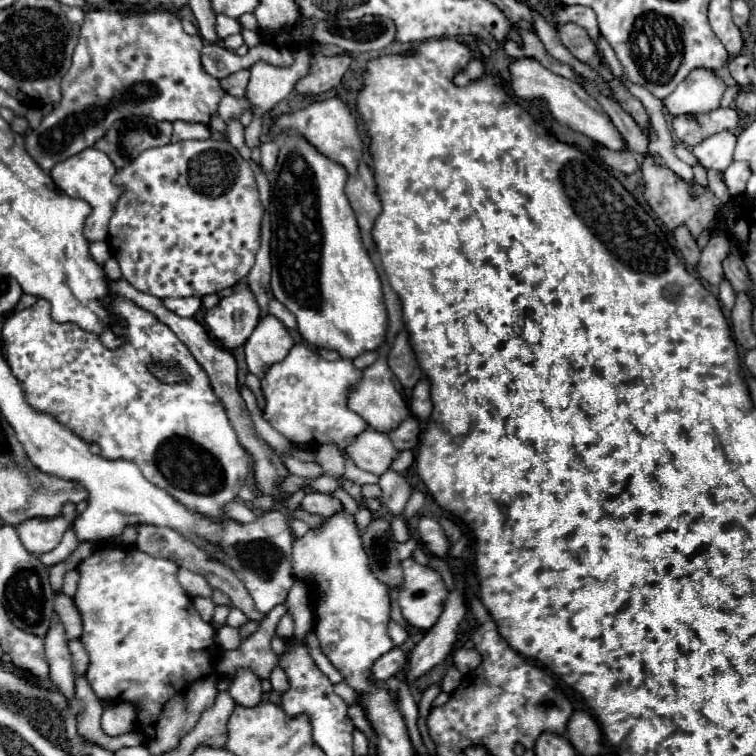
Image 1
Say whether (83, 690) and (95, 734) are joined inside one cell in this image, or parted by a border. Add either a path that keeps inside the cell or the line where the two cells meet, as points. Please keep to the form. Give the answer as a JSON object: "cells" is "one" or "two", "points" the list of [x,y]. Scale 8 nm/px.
{"cells":"one","points":[[91,711]]}

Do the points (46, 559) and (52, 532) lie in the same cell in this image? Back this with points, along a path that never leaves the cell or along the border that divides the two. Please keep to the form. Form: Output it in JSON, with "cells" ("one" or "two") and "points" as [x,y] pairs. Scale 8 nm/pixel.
{"cells":"two","points":[[38,556],[55,549],[61,542],[63,535],[72,528]]}

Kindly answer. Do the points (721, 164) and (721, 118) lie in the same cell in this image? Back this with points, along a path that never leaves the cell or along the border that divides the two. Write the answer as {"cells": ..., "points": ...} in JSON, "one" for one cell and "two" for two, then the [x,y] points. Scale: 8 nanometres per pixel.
{"cells":"two","points":[[692,148],[707,139],[707,137],[717,135],[717,133],[722,133],[723,131],[737,133]]}

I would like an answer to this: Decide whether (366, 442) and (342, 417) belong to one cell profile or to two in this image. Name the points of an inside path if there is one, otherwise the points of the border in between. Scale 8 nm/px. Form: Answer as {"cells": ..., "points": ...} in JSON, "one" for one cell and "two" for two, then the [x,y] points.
{"cells":"two","points":[[370,428],[363,431],[357,438],[354,438],[353,444],[347,447],[346,452],[350,460],[353,460],[358,468],[364,469],[380,478]]}

